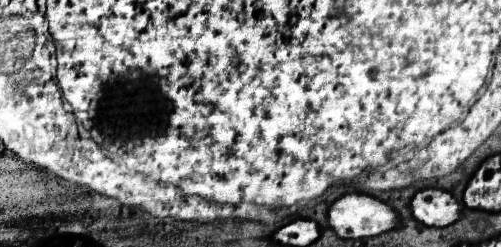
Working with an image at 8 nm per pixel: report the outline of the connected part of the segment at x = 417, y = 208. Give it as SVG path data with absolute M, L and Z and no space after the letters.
M426 188L416 192L410 208L418 222L434 228L446 228L458 222L462 216L460 202L450 192L440 188Z

